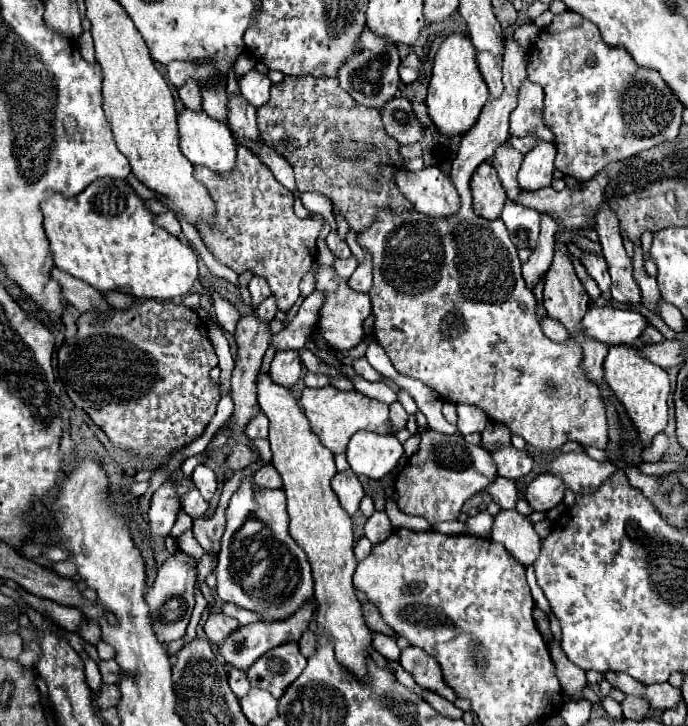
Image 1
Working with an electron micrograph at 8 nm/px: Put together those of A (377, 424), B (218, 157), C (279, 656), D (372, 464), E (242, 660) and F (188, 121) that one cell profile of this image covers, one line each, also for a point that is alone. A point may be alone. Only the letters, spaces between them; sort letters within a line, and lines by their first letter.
A
B F
C
D
E

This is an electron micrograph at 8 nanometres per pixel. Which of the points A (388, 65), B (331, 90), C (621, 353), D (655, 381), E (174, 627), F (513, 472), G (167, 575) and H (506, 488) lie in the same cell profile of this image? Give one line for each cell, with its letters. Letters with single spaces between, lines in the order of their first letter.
A
B
C D
E G
F
H

